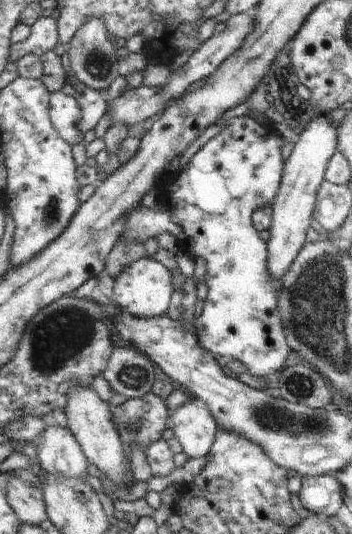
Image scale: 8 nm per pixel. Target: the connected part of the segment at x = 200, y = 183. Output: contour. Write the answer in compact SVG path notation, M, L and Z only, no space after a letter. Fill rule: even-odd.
M236 116L221 122L223 129L207 141L189 163L174 177L163 183L157 197L155 211L139 205L128 215L121 238L143 243L148 237L157 237L169 231L177 237L178 247L206 263L204 281L208 292L203 310L192 321L192 327L199 343L214 356L229 355L243 363L252 376L266 378L285 367L285 360L291 351L284 334L284 327L278 308L278 293L281 280L273 280L266 267L267 246L252 224L252 213L259 208L272 206L276 198L284 170L281 136L271 133L264 123L258 123L250 116Z

